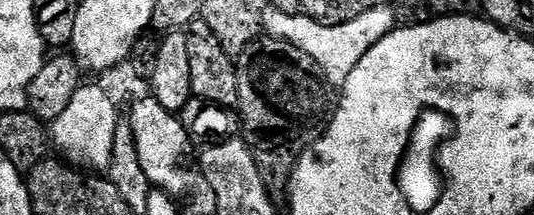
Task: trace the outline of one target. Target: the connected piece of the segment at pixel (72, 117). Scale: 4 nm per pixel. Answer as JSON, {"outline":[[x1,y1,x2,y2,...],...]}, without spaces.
{"outline":[[98,84,80,85,78,92,70,100,68,108,51,126,51,138,65,154,64,159,73,166,93,172,106,171,112,160,113,136,119,121,118,107,111,104]]}

